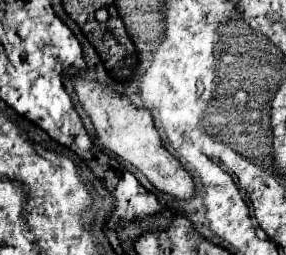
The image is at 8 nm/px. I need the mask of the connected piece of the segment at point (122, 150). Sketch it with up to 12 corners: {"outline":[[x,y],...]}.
{"outline":[[75,79],[99,143],[157,191],[187,201],[191,175],[147,109]]}

